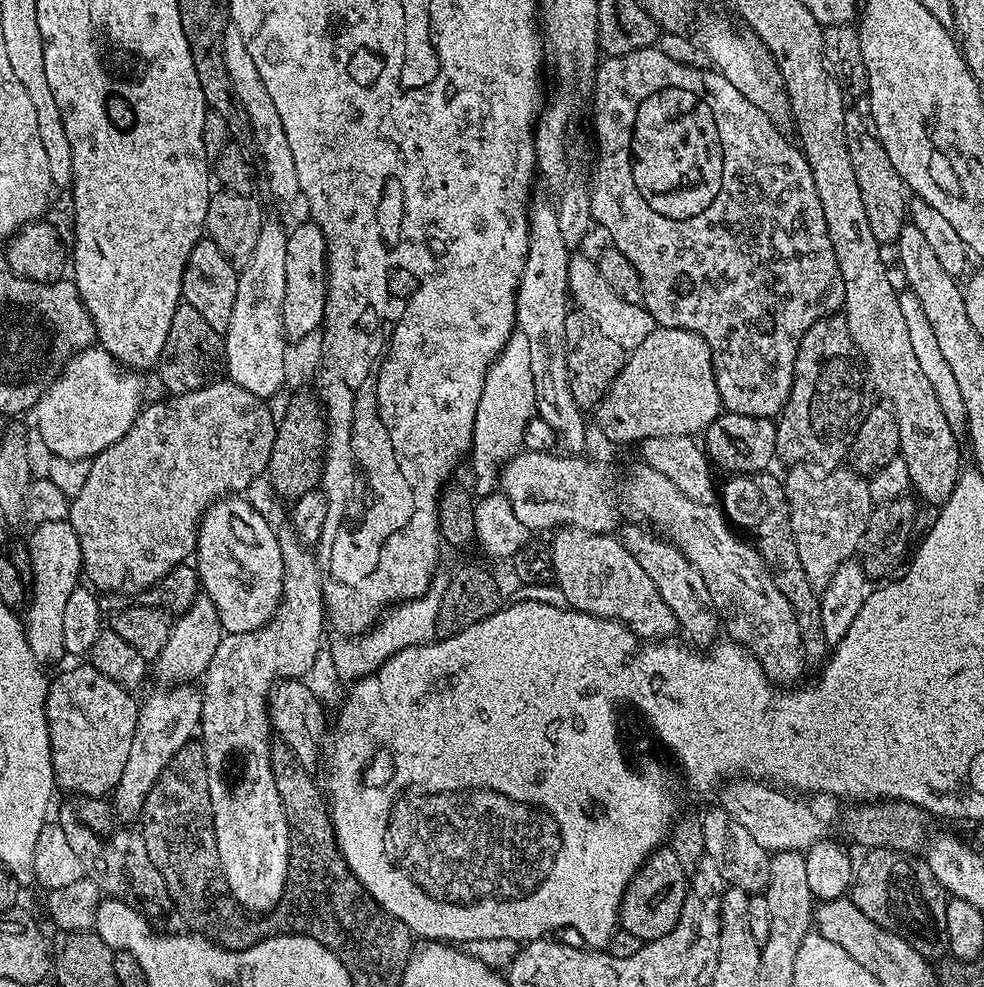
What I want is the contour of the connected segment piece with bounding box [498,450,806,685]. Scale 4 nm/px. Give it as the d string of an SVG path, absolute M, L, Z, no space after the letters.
M521 450L503 465L498 476L500 488L523 526L529 530L570 527L608 534L623 516L649 520L651 527L661 528L656 530L675 544L702 574L720 613L723 631L728 631L735 643L755 656L769 680L777 685L788 684L803 674L806 661L802 634L798 634L790 602L774 586L759 552L733 531L719 507L686 498L670 478L658 474L649 464L637 463L637 468L630 469L619 480L604 464L563 455L555 456L552 450Z

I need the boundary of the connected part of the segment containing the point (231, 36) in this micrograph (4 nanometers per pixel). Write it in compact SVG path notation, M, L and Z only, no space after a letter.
M229 26L226 38L222 42L222 59L226 62L226 70L230 73L234 91L242 106L246 106L246 118L250 118L252 133L256 139L255 147L260 148L260 156L264 159L264 172L268 175L268 188L280 200L292 200L301 195L298 169L294 166L294 153L290 150L290 142L286 138L286 129L282 126L282 117L274 110L274 98L270 98L266 90L266 82L262 82L262 74L258 74L258 66L254 66L254 58L246 54L246 42L242 42L242 34Z

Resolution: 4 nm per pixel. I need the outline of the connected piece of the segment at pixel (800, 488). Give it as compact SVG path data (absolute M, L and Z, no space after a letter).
M792 466L787 471L788 477L785 475L782 483L794 542L798 546L798 558L802 558L802 570L806 570L810 586L823 590L830 578L834 578L834 570L853 559L864 540L874 507L868 480L851 466L832 466L824 471Z

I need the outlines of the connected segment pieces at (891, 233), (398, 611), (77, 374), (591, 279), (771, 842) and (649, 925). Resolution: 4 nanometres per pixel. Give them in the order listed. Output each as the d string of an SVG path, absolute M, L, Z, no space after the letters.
M845 111L844 133L846 150L850 150L850 166L854 166L854 178L858 182L859 192L862 193L862 206L866 209L870 230L881 246L891 245L899 238L900 231L904 229L906 223L904 179L898 174L898 170L894 170L890 157L886 155L886 150L870 131L865 117L863 120L856 112Z
M429 592L418 599L404 601L387 609L376 625L373 625L362 636L343 636L341 633L333 633L329 637L326 652L330 654L330 660L337 678L353 684L370 676L396 652L409 649L410 646L426 645L432 643L437 637L437 616L440 609L439 593Z
M85 348L69 360L62 375L36 403L34 431L50 446L53 457L85 460L122 438L143 407L141 376L125 370L104 348Z
M573 255L568 261L568 290L570 300L579 311L583 312L592 323L610 338L610 342L618 342L625 350L642 346L646 334L650 334L658 325L654 317L644 309L643 303L631 304L626 298L618 298L606 280L598 275L595 259L587 260L584 256Z
M732 778L719 792L719 807L725 808L734 818L734 822L740 823L752 835L754 842L758 842L758 846L762 846L770 854L804 852L825 839L823 822L802 801L791 800L787 791L777 790L767 783L751 778Z
M661 846L648 857L648 861L636 872L636 877L628 884L628 889L624 892L624 897L620 903L619 927L624 928L630 935L636 939L636 942L647 942L649 940L657 940L666 934L670 934L670 930L674 930L674 926L680 920L682 914L682 906L684 899L688 893L689 873L684 872L682 862L678 862L678 854L674 854L671 847Z

